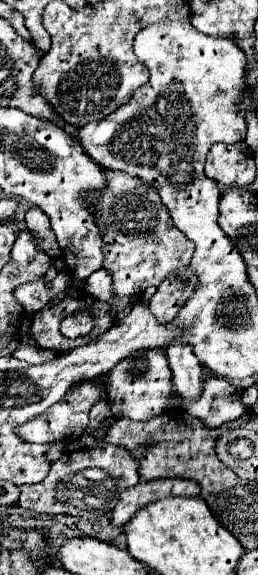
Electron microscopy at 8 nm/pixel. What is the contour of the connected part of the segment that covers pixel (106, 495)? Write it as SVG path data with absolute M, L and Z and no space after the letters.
M100 442L92 448L80 448L76 452L62 454L62 458L52 464L50 474L44 478L44 482L20 486L18 504L34 512L100 518L110 514L120 500L120 494L138 482L138 464L134 458L120 446Z

